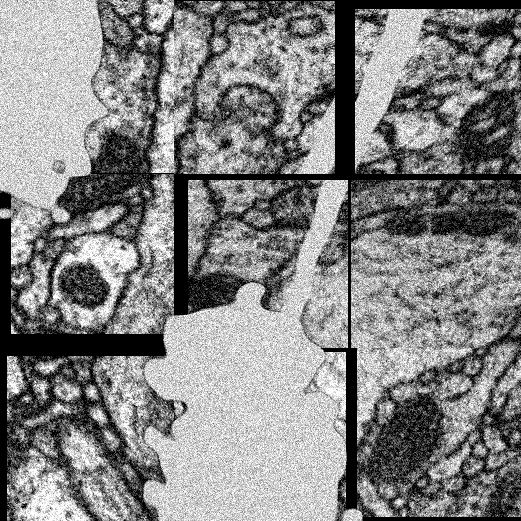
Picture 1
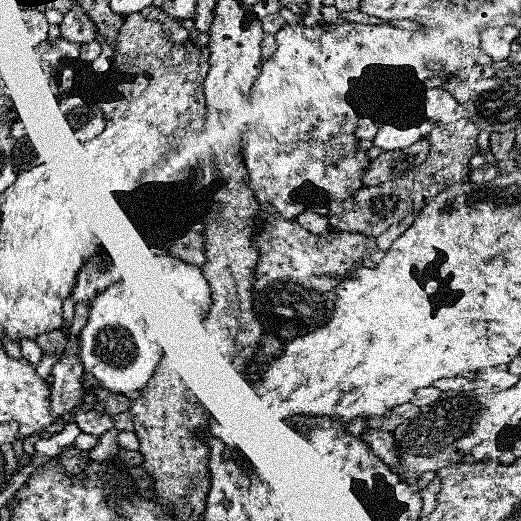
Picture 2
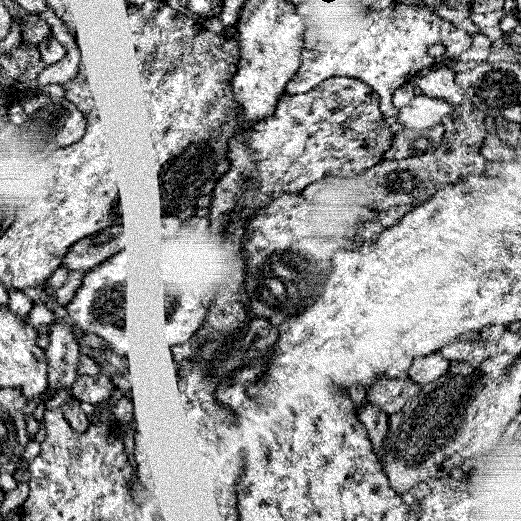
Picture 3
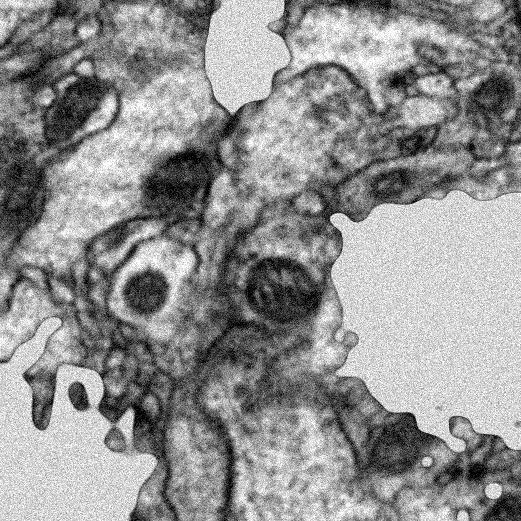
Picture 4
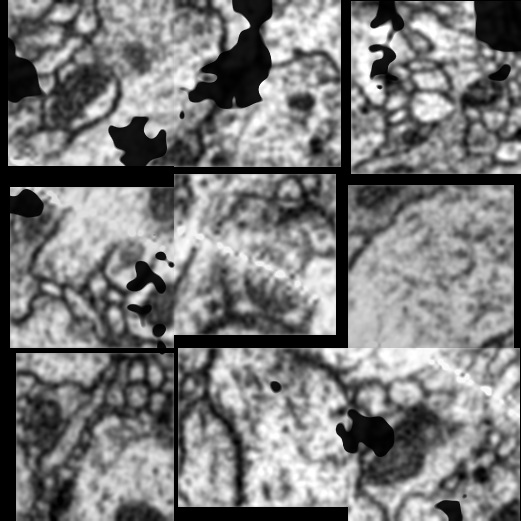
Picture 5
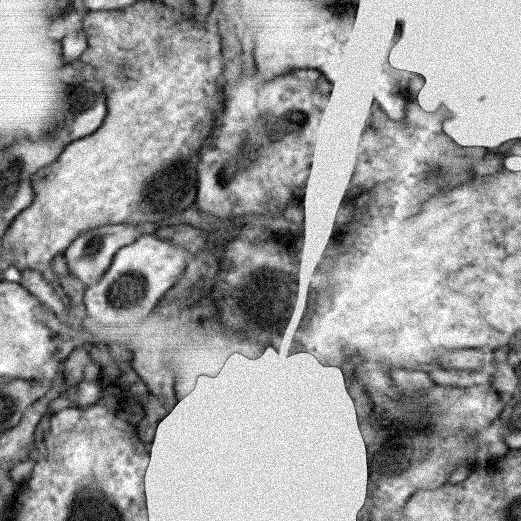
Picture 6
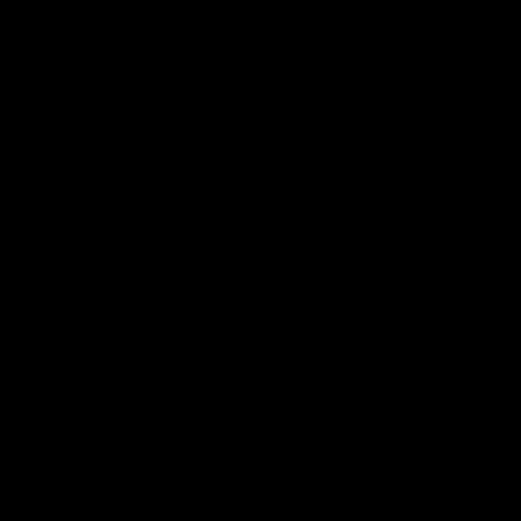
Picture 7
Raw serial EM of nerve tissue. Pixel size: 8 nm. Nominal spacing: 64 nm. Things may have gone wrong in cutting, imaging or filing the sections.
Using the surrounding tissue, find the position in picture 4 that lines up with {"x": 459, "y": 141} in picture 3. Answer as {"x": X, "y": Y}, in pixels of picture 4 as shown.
{"x": 451, "y": 141}

